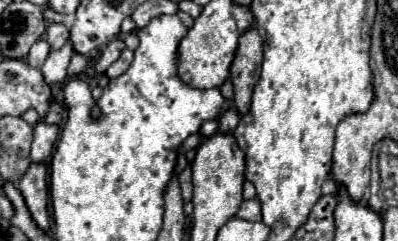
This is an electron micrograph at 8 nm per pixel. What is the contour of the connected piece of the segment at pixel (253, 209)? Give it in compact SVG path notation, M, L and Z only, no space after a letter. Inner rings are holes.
M258 199L242 201L236 217L246 219L246 221L260 221L260 219L262 219L262 215L260 215L260 201L258 201Z

